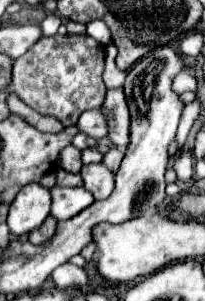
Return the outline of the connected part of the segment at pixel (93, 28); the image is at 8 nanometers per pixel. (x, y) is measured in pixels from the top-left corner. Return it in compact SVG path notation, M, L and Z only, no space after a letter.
M90 22L90 24L86 24L86 32L92 36L92 38L98 38L98 42L102 44L102 46L106 46L106 44L110 44L110 30L104 26L104 22Z

